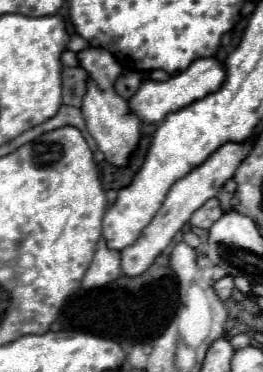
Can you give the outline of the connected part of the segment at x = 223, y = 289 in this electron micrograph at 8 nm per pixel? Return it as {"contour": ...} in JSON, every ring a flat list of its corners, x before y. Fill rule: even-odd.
{"contour":[[227,274,227,276,223,276,221,280,217,280,215,284,213,284,213,288,215,288,215,292,217,292,217,296,221,298,221,300,225,300,225,298,229,298,229,294,233,292,233,288,235,288,235,282,233,282,235,278,231,276,231,274]]}

